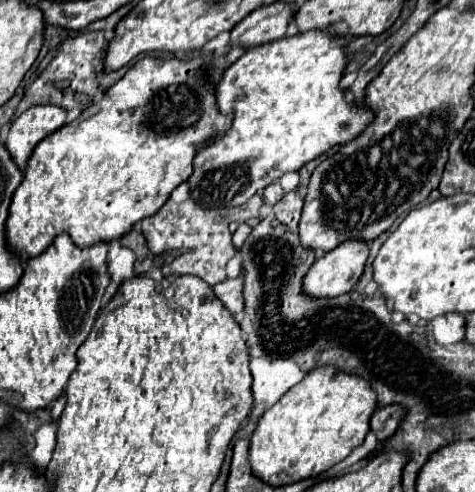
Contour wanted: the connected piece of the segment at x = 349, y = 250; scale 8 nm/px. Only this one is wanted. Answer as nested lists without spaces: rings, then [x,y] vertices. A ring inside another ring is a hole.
[[[342,242],[338,248],[330,250],[330,254],[324,254],[310,266],[310,272],[304,276],[302,290],[310,298],[336,298],[346,294],[362,276],[366,258],[366,242]]]

